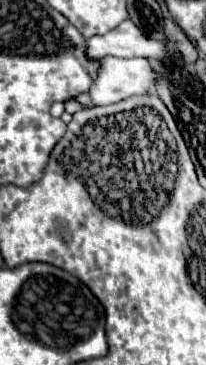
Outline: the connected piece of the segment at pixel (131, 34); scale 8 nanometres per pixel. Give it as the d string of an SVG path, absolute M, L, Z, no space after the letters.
M124 20L114 30L92 36L86 40L86 56L100 60L104 56L116 56L116 58L154 58L154 60L168 60L168 50L158 40L148 40L134 24L132 20Z

